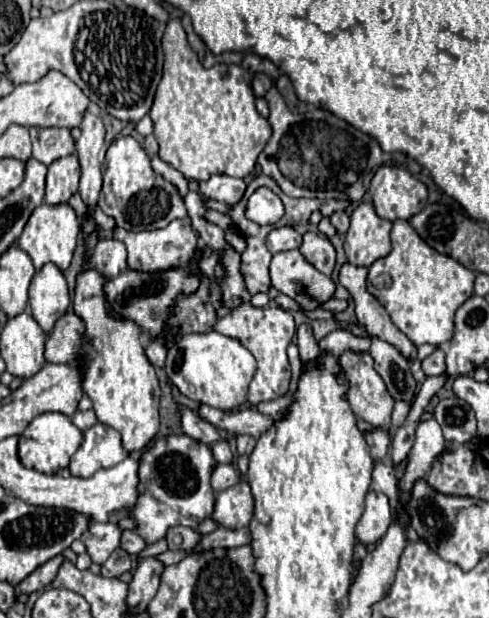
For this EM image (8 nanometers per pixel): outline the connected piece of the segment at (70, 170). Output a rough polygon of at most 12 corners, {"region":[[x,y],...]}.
{"region":[[77,155],[53,161],[45,201],[67,203],[79,187]]}

